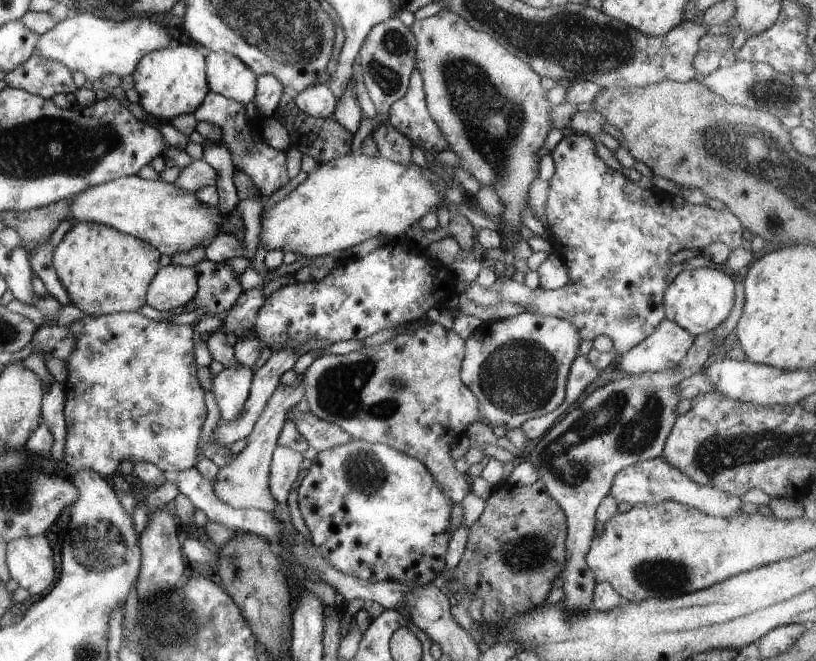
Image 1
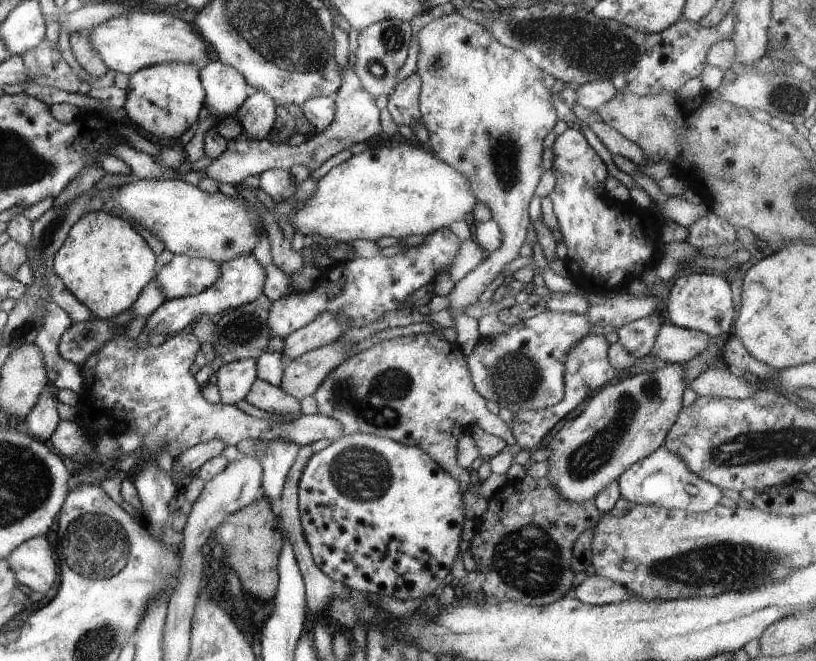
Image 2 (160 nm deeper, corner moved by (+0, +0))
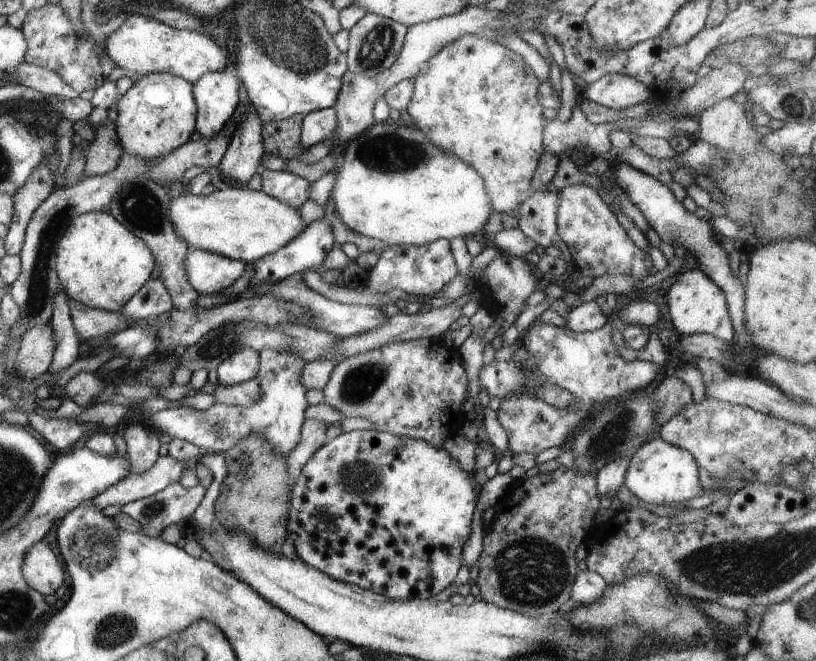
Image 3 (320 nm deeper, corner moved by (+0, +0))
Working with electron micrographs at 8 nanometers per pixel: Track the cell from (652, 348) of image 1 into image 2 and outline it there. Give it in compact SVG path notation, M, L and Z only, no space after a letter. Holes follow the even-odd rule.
M666 320L658 330L649 356L665 363L686 365L710 346L710 340L702 332L679 328Z

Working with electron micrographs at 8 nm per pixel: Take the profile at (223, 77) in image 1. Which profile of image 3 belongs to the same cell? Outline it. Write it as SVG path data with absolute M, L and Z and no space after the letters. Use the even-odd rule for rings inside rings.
M232 70L206 72L194 83L197 113L195 130L214 138L238 108L240 80Z

